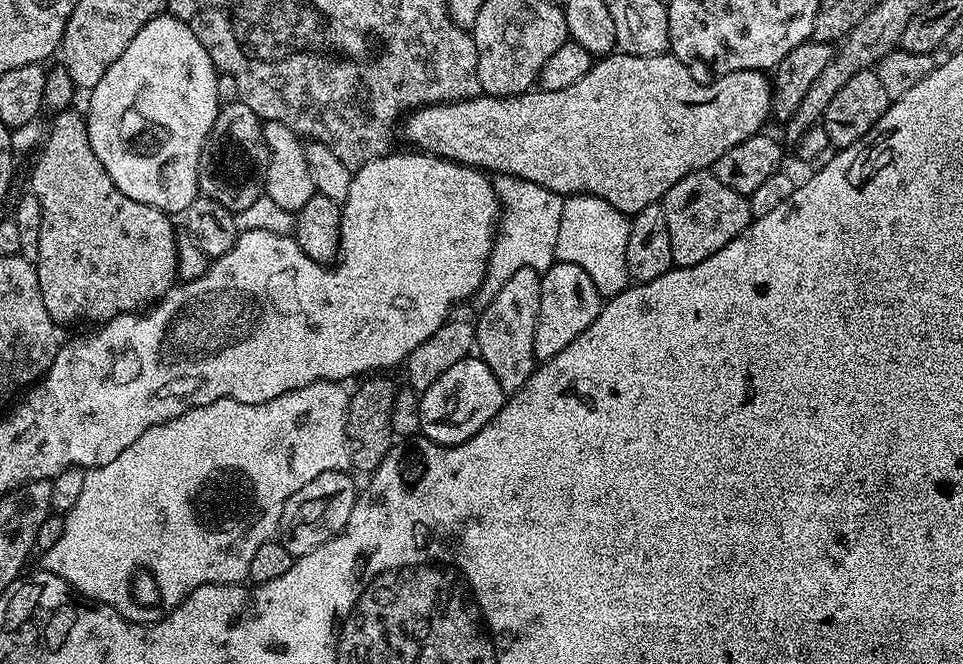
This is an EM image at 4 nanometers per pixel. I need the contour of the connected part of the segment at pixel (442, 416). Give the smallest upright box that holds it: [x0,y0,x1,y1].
[419,355,506,444]

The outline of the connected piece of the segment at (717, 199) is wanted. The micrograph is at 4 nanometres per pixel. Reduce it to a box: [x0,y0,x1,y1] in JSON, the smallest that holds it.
[662,170,754,268]

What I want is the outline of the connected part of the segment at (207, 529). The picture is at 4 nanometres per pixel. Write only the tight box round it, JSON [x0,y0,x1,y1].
[43,380,352,620]

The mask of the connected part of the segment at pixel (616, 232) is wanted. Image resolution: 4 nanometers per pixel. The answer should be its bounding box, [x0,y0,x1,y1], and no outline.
[556,194,630,298]

